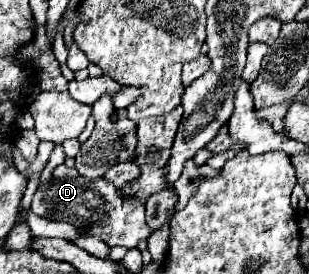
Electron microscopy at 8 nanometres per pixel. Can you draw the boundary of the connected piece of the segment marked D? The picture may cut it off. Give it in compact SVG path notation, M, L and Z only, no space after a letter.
M65 164L57 166L51 178L39 184L31 202L31 212L41 218L69 222L75 228L103 238L109 246L135 248L139 240L149 238L151 234L151 228L145 222L145 202L123 202L115 186L111 186L111 182L107 182L103 176L85 178L75 168L67 168Z

